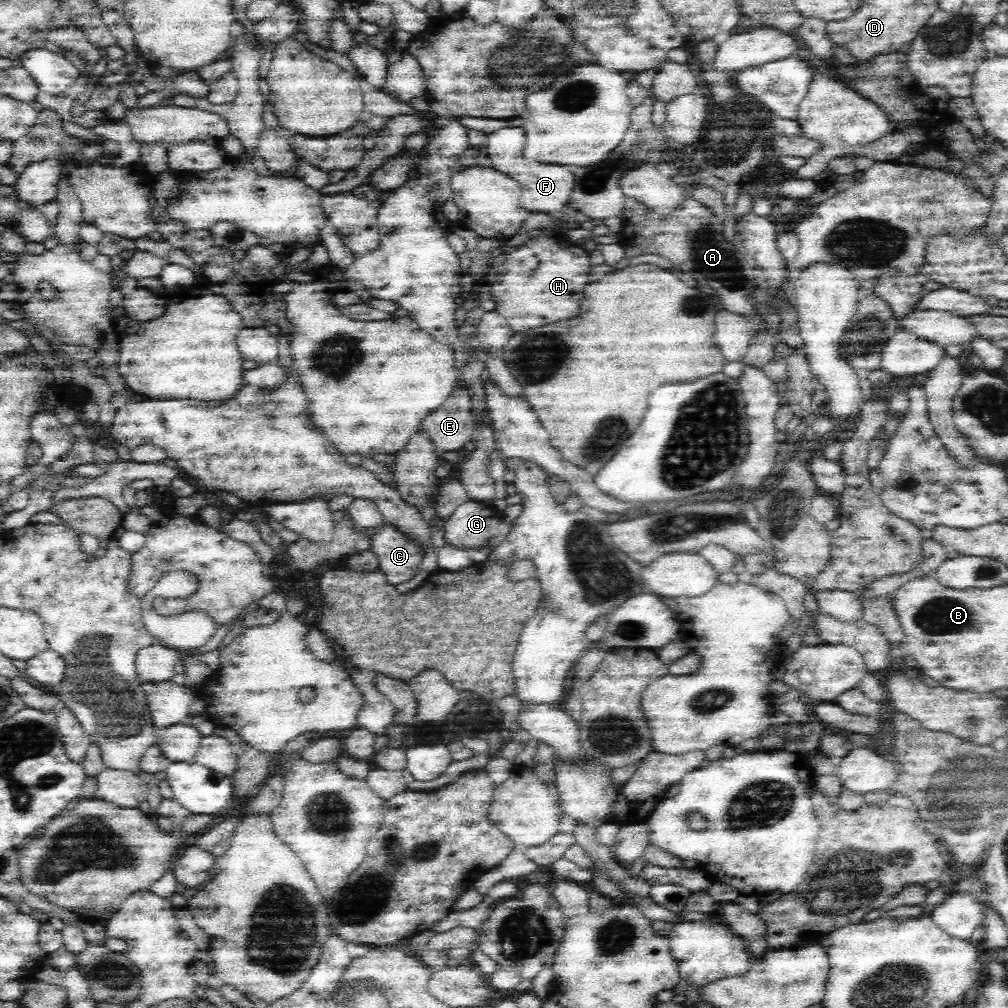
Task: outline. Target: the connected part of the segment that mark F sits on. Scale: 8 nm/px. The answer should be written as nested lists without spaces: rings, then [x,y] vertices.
[[[501,128],[496,131],[496,134],[494,132],[488,134],[485,143],[488,147],[490,161],[492,161],[491,167],[520,183],[522,191],[520,206],[532,213],[548,214],[554,224],[564,228],[565,222],[562,219],[566,216],[564,208],[570,202],[575,186],[572,171],[568,170],[566,166],[556,166],[556,164],[526,162],[526,158],[522,156],[522,150],[524,150],[524,130],[522,128]]]

